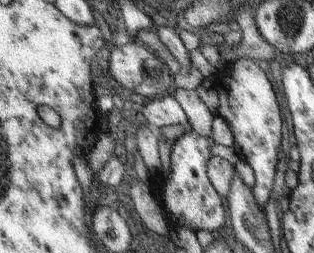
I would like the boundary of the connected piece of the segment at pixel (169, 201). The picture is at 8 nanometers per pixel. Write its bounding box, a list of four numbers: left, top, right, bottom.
[152,133,230,234]

